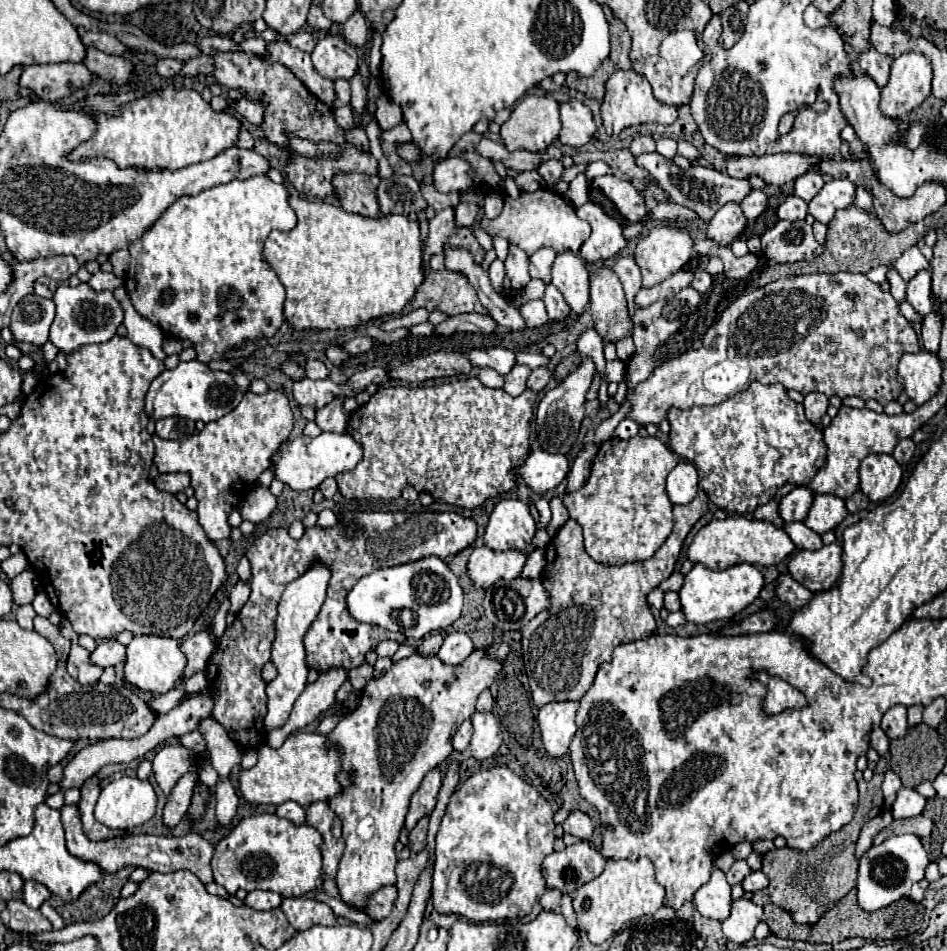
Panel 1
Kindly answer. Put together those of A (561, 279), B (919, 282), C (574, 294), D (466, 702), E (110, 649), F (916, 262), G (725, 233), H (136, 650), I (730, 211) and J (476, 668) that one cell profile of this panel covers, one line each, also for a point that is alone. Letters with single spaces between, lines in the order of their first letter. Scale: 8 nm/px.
A C
B
D J
E
F
G I
H

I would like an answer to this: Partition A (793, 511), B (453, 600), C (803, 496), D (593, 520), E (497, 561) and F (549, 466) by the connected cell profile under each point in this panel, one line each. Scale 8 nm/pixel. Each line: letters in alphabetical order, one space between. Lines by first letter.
A C
B
D
E
F

